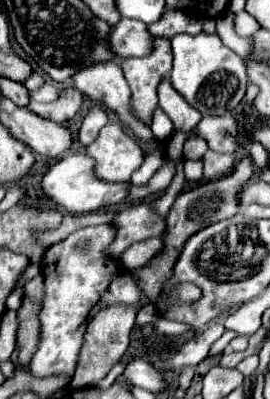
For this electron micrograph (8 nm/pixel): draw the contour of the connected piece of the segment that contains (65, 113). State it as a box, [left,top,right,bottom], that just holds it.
[29,87,83,123]

